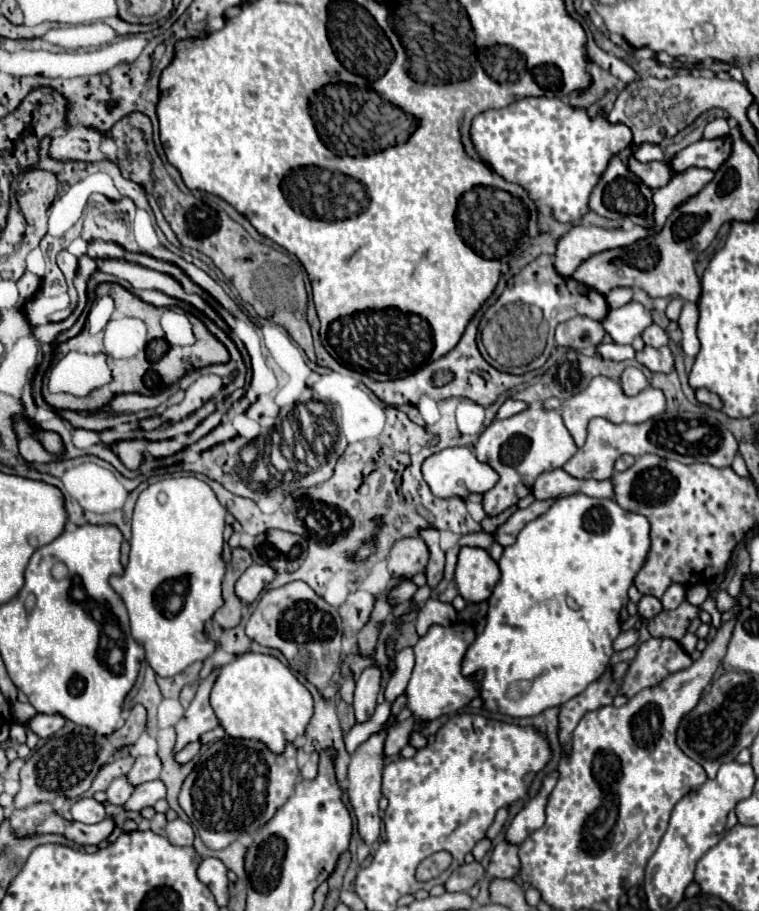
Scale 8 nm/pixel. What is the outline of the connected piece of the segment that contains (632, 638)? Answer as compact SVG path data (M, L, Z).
M630 629L628 633L620 633L616 639L614 639L614 651L622 651L622 649L626 649L626 647L632 647L634 643L636 643L636 639L638 639L638 633L634 631L634 629Z

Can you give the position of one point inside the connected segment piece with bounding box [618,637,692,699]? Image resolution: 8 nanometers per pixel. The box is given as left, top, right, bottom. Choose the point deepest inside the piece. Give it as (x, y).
(656, 659)

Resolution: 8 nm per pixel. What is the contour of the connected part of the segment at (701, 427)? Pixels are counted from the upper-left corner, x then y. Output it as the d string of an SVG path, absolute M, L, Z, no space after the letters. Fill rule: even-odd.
M660 413L638 425L612 425L604 419L592 419L588 423L586 443L564 463L564 471L578 479L600 477L608 479L614 473L614 463L624 453L634 457L654 453L662 459L674 459L680 463L710 463L714 467L728 467L738 453L738 441L720 423L702 413Z

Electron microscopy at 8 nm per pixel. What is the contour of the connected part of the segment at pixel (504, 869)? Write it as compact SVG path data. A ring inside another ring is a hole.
M498 843L490 857L488 875L496 879L514 879L518 873L520 873L518 847L510 843Z

